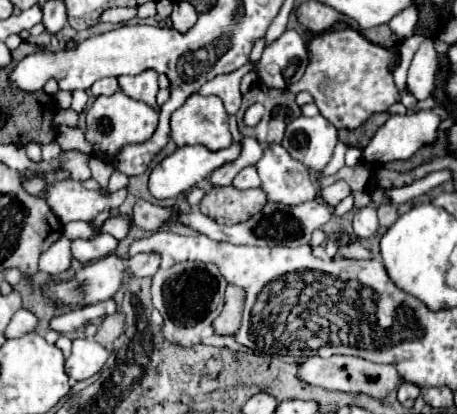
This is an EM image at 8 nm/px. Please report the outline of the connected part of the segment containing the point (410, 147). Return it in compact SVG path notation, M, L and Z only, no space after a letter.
M418 111L412 115L392 115L372 137L368 147L364 149L364 159L370 163L390 163L398 159L410 159L422 145L436 141L436 131L440 125L440 117L434 111Z

